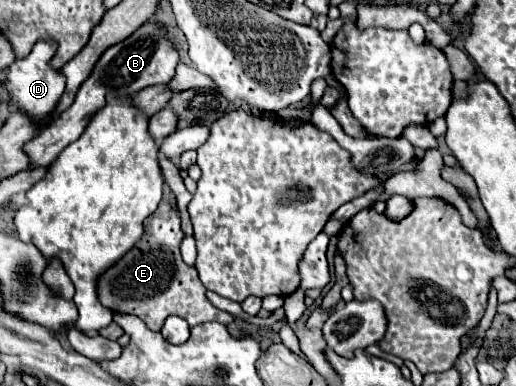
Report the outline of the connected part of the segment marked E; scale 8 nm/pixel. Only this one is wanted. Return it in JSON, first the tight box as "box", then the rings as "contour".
{"box":[99,201,233,331],"contour":[[[161,201],[159,207],[157,207],[157,213],[151,213],[149,219],[145,219],[145,227],[147,227],[147,243],[145,243],[145,235],[143,235],[143,239],[125,257],[121,257],[111,269],[107,269],[101,275],[101,279],[99,279],[99,301],[105,307],[109,307],[111,311],[131,313],[131,315],[141,317],[145,321],[145,325],[149,329],[153,329],[153,331],[161,331],[161,325],[163,325],[167,315],[183,317],[189,323],[189,327],[199,325],[199,323],[207,323],[207,321],[217,321],[217,323],[223,323],[223,325],[231,325],[233,323],[233,315],[211,305],[211,301],[205,295],[207,289],[199,281],[197,269],[195,267],[187,267],[183,263],[183,259],[181,259],[179,245],[181,245],[185,235],[183,235],[181,225],[179,225],[177,209],[173,209],[167,201]]]}

